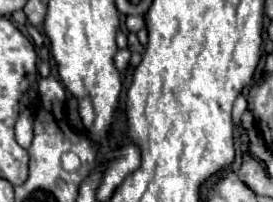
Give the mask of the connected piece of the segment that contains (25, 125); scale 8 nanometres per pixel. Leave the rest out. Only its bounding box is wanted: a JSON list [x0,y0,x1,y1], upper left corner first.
[16,111,32,149]

